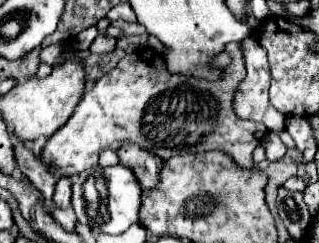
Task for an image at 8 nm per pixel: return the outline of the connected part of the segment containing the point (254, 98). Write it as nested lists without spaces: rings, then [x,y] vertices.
[[[244,39],[242,41],[246,51],[246,69],[248,75],[242,81],[242,87],[236,93],[234,99],[234,111],[238,111],[238,117],[252,119],[264,123],[270,131],[282,131],[286,125],[286,115],[276,111],[268,99],[268,87],[270,87],[270,65],[266,57],[266,49],[258,45],[256,39]]]

